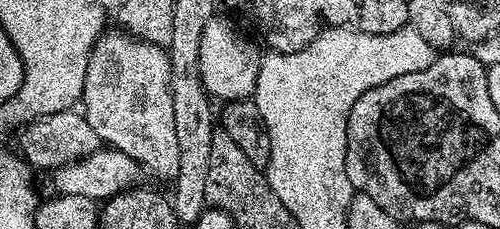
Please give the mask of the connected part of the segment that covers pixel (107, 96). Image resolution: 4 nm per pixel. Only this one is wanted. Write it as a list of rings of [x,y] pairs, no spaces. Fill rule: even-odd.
[[[106,31],[97,38],[87,63],[87,79],[83,112],[87,123],[95,127],[95,135],[106,146],[119,150],[130,156],[146,170],[158,173],[161,177],[172,179],[179,171],[179,142],[175,136],[175,110],[172,106],[171,66],[169,54],[160,45],[142,41],[132,33],[124,31]]]

